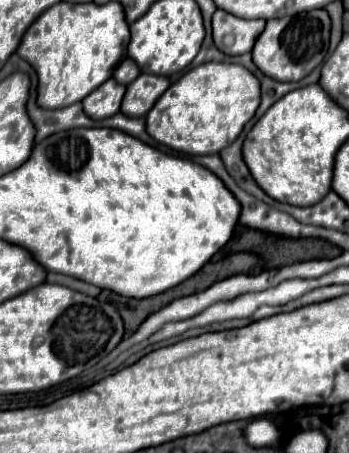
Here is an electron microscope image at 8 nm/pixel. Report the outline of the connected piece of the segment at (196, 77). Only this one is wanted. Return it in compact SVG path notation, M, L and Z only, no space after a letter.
M204 63L184 73L146 115L146 131L158 143L184 155L214 155L228 147L260 105L258 79L234 63Z

